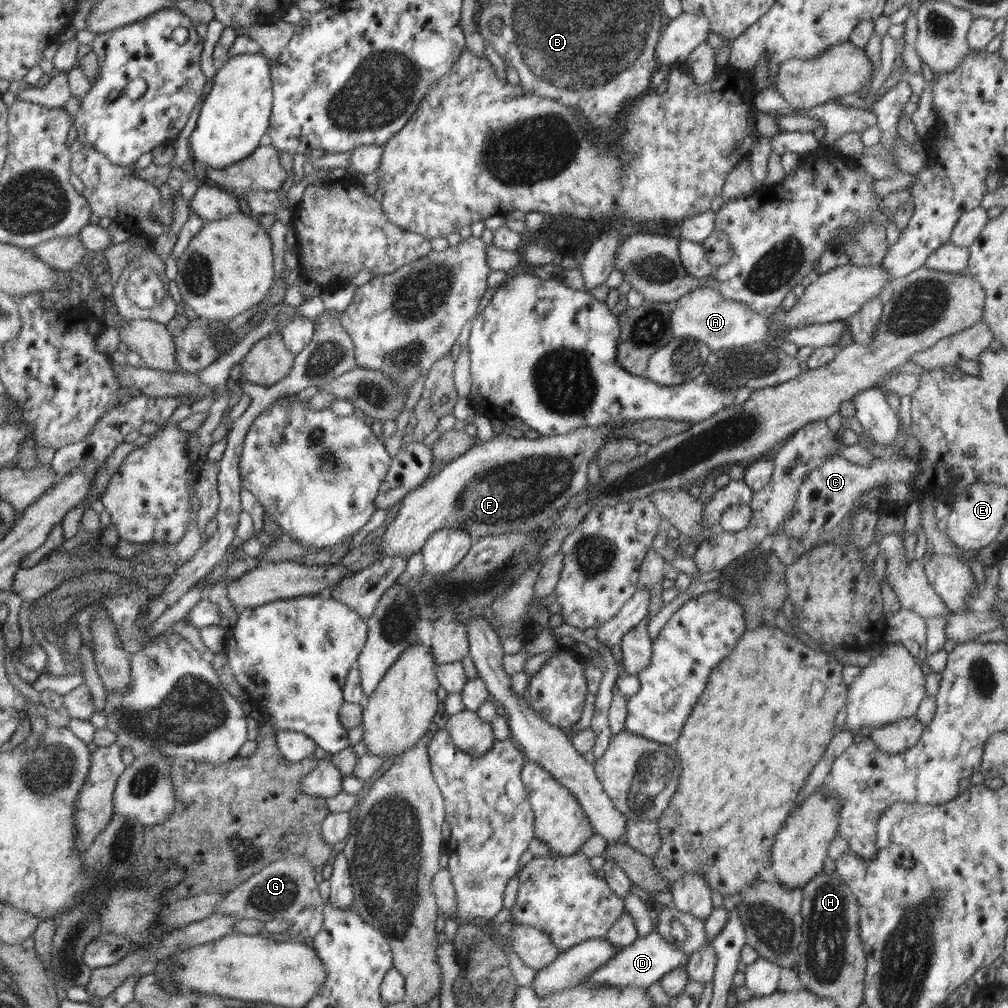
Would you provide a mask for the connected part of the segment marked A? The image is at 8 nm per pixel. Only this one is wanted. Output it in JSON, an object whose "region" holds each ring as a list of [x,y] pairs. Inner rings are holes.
{"region":[[[699,286],[692,292],[683,294],[672,304],[671,309],[673,338],[694,339],[715,352],[721,348],[770,342],[766,324],[766,318],[753,313],[745,304],[724,298],[720,292],[708,286]]]}

